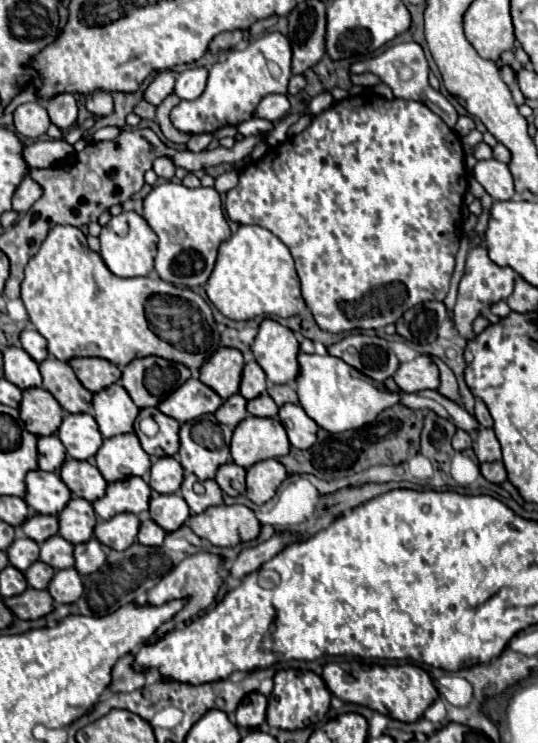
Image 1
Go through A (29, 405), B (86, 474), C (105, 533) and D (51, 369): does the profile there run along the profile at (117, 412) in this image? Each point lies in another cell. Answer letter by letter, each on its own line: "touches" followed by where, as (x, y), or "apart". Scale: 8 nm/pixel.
A: apart
B: apart
C: apart
D: touches (91, 404)

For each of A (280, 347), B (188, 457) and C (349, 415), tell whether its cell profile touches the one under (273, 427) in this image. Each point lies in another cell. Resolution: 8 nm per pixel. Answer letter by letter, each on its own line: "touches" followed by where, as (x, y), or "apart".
A: apart
B: touches (229, 448)
C: apart

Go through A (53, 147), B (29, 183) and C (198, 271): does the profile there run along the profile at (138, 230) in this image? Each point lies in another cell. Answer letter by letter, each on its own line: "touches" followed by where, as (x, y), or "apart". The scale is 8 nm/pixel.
A: apart
B: apart
C: touches (155, 235)

